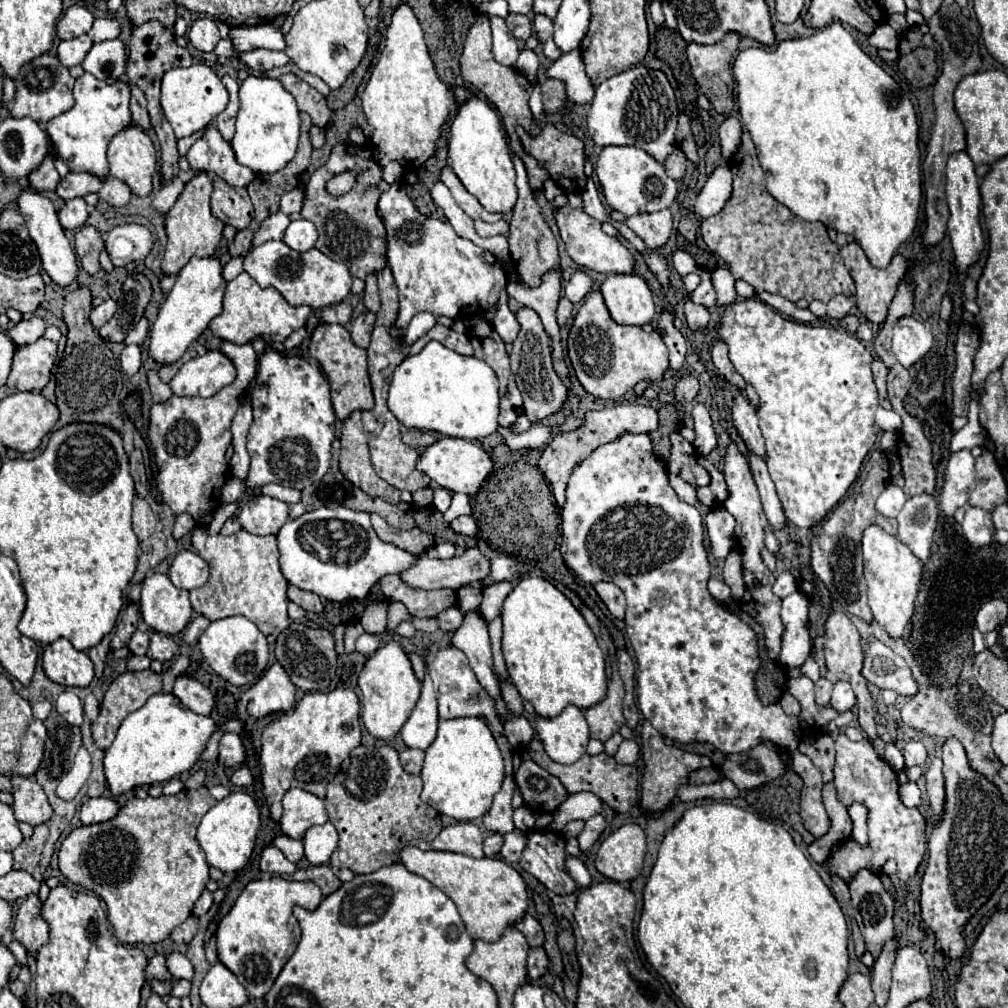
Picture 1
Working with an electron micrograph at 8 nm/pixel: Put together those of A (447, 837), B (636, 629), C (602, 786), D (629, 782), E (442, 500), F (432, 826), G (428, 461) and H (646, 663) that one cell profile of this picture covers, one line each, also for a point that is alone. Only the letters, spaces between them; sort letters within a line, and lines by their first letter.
A
B H
C D
E
F
G

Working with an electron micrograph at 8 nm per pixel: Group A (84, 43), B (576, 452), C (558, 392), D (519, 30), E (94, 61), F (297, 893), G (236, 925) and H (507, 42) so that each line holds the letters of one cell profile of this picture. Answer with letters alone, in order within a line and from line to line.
A
B
C
D
E
F G
H

